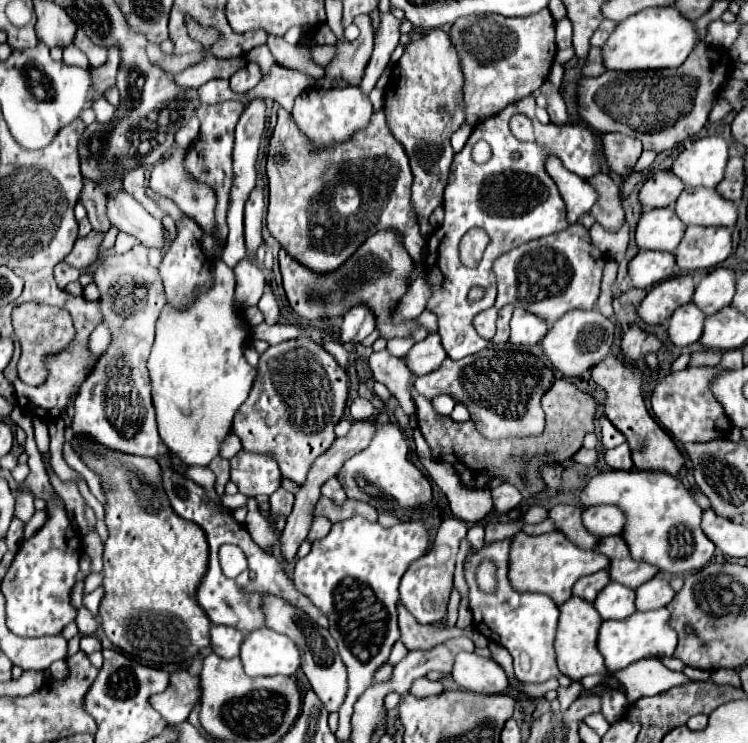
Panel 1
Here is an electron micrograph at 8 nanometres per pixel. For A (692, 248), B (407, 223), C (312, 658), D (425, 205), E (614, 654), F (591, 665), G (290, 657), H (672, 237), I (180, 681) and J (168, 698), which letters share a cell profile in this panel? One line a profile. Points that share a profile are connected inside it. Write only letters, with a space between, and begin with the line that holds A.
A
B
C
D
E
F
G
H
I J

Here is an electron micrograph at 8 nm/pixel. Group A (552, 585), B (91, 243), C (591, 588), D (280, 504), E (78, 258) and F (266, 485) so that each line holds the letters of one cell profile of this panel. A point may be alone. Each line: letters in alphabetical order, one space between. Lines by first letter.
A
B E
C
D
F

